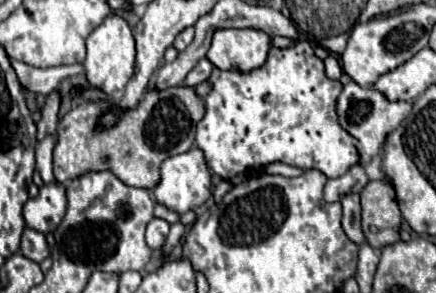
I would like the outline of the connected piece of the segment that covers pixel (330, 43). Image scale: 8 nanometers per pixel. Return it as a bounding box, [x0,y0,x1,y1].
[321,32,348,54]

